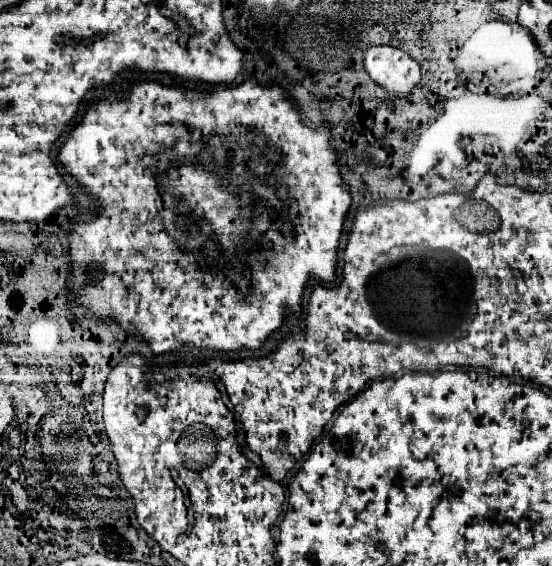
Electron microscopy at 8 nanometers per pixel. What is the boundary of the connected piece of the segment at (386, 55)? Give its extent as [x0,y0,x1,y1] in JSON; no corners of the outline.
[363,45,419,97]

